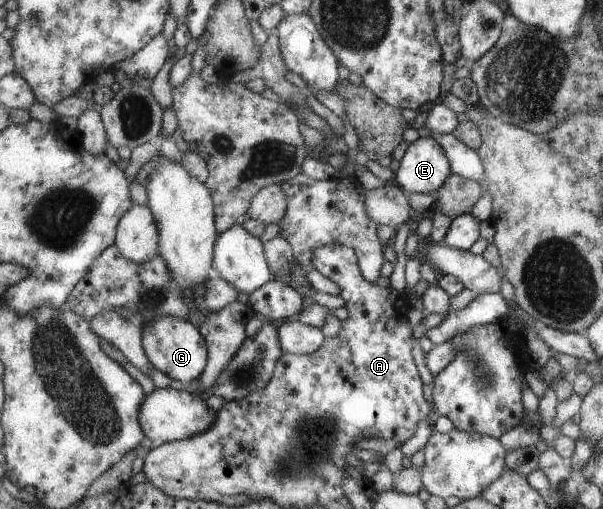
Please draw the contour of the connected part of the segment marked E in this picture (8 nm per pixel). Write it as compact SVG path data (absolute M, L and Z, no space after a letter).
M424 133L420 139L417 139L413 144L408 145L408 148L400 161L400 166L395 172L395 182L405 189L409 194L426 193L437 196L437 192L441 190L445 181L453 174L452 162L449 160L441 143L433 138L428 133Z

